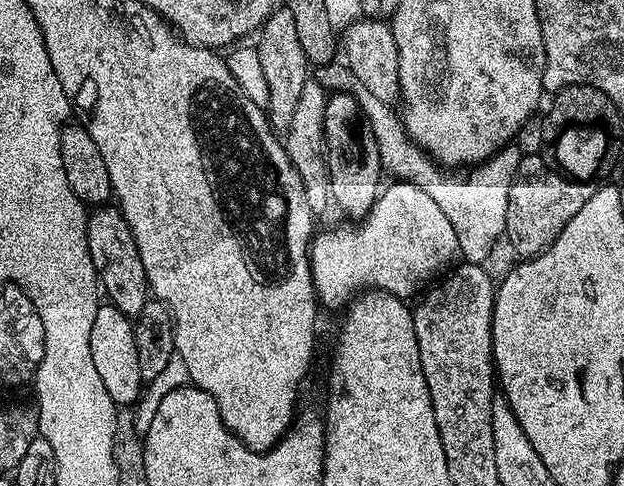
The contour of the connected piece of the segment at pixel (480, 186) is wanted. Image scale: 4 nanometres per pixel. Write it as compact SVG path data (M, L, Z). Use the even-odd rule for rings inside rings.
M367 95L363 103L367 103L363 113L377 141L384 172L392 180L412 183L427 196L433 197L457 233L460 256L469 263L486 264L486 259L494 253L499 239L501 243L504 238L505 217L509 213L509 191L524 152L518 151L515 145L508 145L492 155L487 162L470 168L466 173L456 173L440 167L407 136L403 122L392 104L380 101L373 95Z

